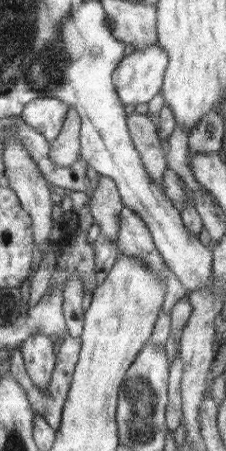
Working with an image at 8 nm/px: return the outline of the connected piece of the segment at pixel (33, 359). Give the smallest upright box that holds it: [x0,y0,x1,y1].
[19,335,59,387]

